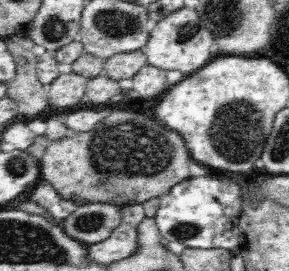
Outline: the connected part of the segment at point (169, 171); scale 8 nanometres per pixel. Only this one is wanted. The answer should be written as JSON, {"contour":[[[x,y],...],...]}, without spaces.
{"contour":[[[112,111],[92,131],[76,132],[62,139],[50,141],[42,152],[43,155],[39,159],[41,177],[62,197],[113,203],[115,206],[142,204],[152,197],[161,196],[174,188],[174,185],[192,177],[190,169],[194,169],[183,137],[174,131],[168,131],[154,119],[144,119],[144,115],[130,111]]]}

